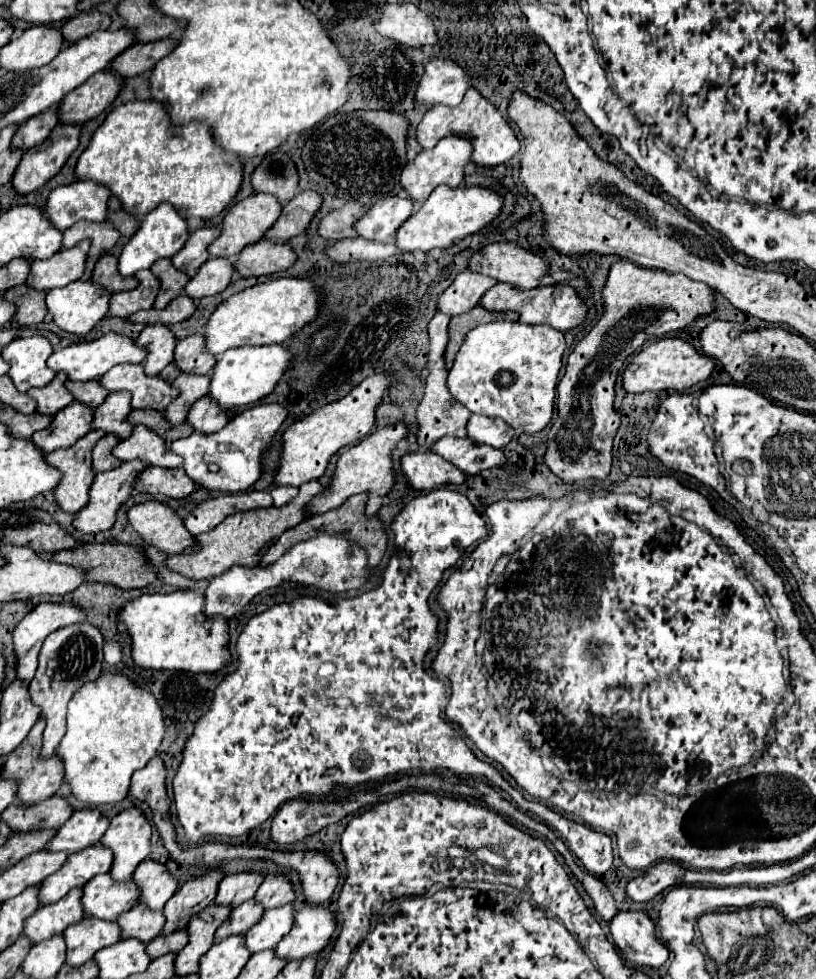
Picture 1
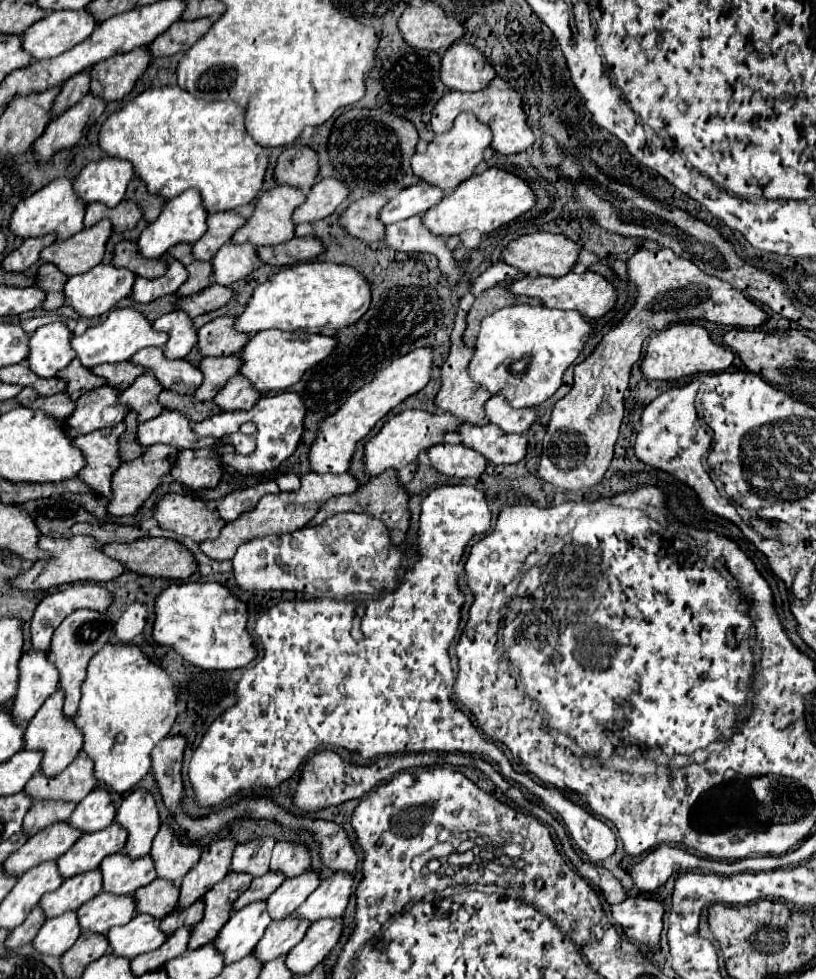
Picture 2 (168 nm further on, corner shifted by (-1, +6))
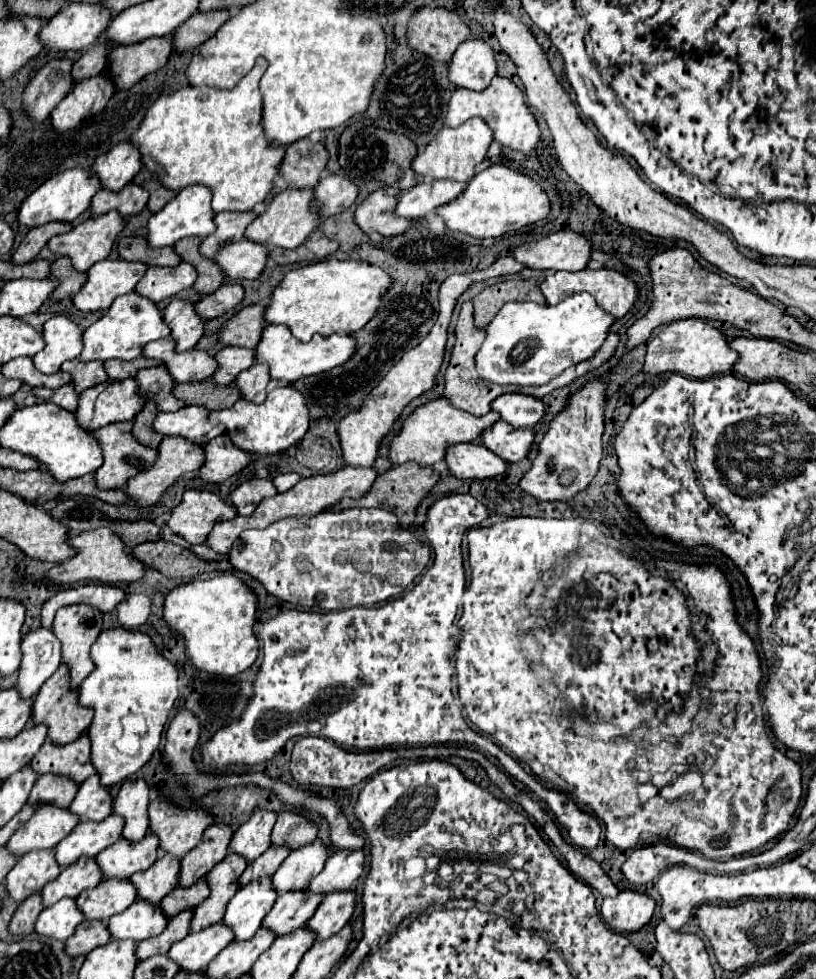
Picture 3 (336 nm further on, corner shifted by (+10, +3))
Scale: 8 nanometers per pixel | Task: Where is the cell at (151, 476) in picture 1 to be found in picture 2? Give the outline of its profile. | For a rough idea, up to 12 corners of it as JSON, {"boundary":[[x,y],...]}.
{"boundary":[[180,450],[170,476],[214,488],[222,466],[212,450]]}

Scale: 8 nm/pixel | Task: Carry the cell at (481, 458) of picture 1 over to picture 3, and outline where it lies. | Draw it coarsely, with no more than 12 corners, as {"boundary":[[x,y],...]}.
{"boundary":[[499,419],[481,435],[487,449],[505,461],[527,457],[535,441],[529,427]]}

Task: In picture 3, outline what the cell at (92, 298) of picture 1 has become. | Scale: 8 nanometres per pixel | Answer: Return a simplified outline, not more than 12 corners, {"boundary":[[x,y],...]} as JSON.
{"boundary":[[105,259],[89,269],[73,297],[79,311],[109,309],[131,293],[149,267],[139,261]]}

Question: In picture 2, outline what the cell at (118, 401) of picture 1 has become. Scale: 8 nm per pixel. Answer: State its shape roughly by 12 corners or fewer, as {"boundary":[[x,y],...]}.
{"boundary":[[142,374],[118,400],[142,424],[162,412],[154,404],[160,388]]}

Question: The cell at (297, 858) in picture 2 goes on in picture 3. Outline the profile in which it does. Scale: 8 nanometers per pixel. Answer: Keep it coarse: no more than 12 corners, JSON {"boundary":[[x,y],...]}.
{"boundary":[[281,811],[271,837],[273,845],[297,849],[317,837],[313,821]]}

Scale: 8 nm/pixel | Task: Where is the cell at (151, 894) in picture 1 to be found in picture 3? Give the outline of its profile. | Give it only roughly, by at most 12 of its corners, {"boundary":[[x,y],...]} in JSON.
{"boundary":[[167,797],[149,803],[161,851],[183,857],[213,817]]}

